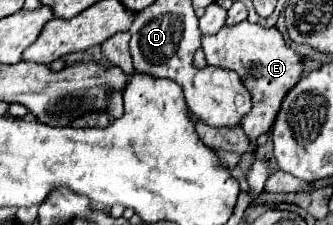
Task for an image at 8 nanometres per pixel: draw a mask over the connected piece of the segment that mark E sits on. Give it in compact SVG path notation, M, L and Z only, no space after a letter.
M249 21L237 23L233 27L223 27L217 35L205 35L201 47L209 65L227 67L235 71L241 77L243 85L249 89L253 109L241 119L241 129L249 137L249 143L255 147L257 137L271 129L285 93L295 87L295 83L301 79L305 57L287 45L277 27L265 29Z

